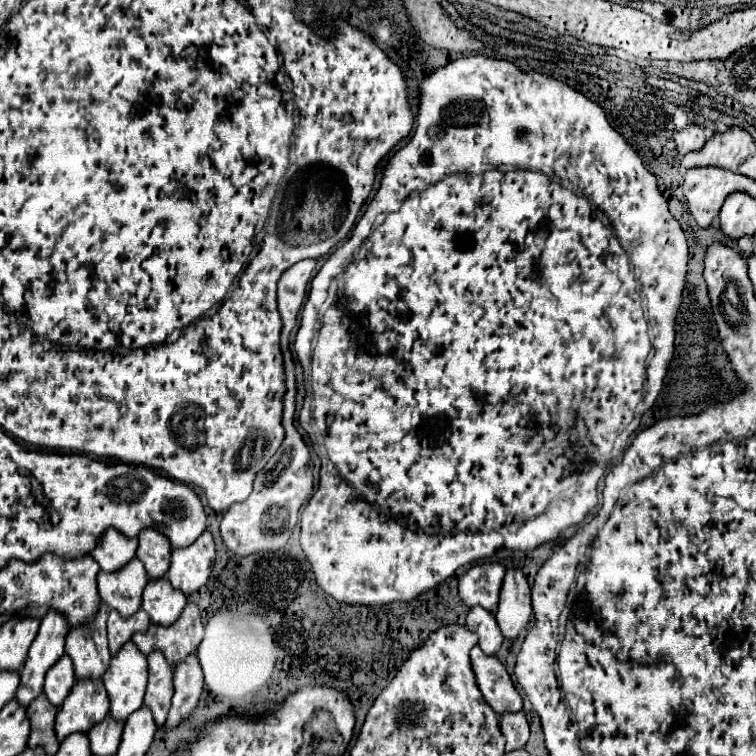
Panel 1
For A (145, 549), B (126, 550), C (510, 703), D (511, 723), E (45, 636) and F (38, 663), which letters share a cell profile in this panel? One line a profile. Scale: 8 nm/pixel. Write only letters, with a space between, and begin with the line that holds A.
A
B
C
D
E F

